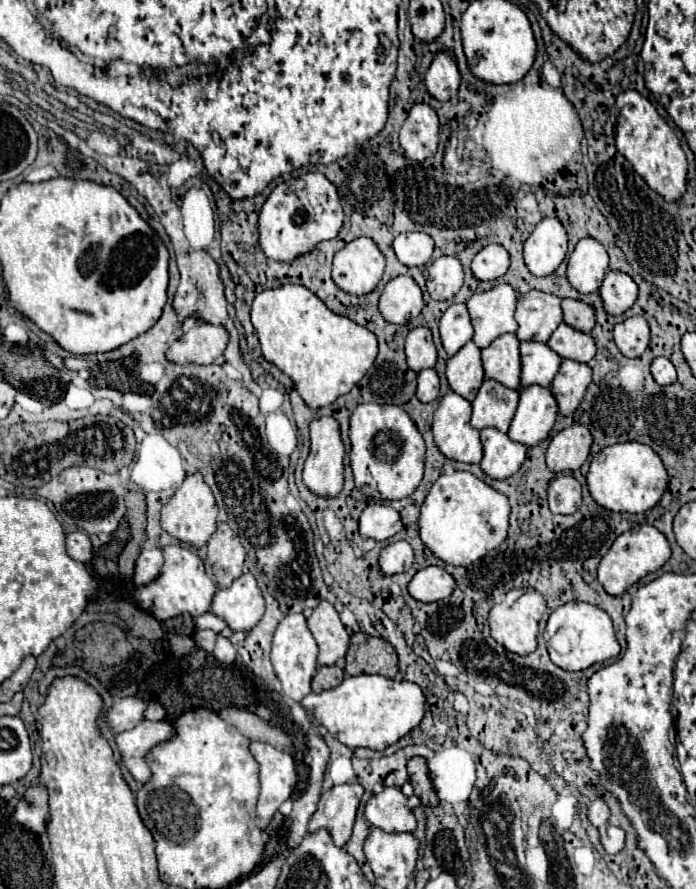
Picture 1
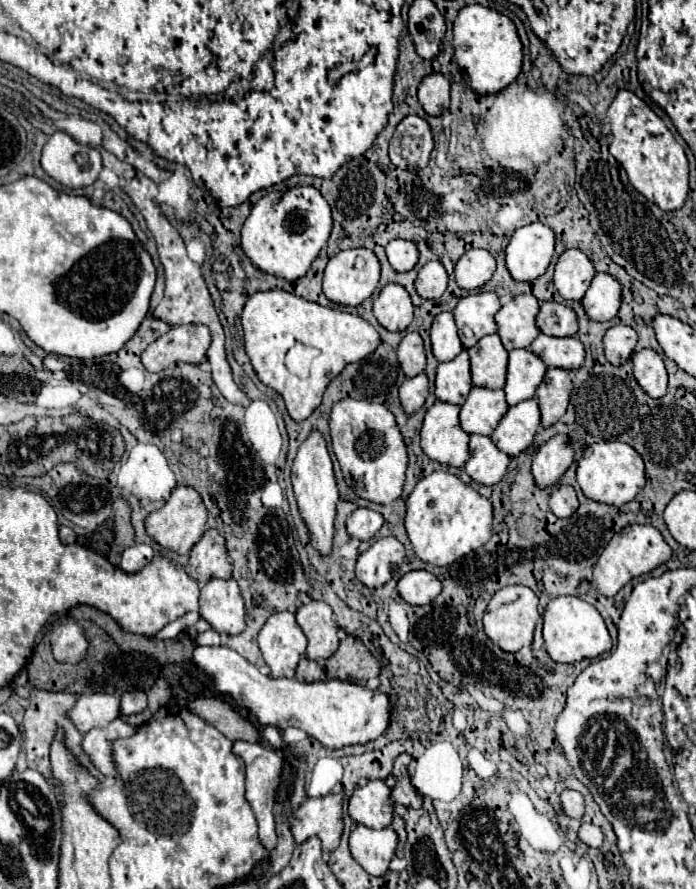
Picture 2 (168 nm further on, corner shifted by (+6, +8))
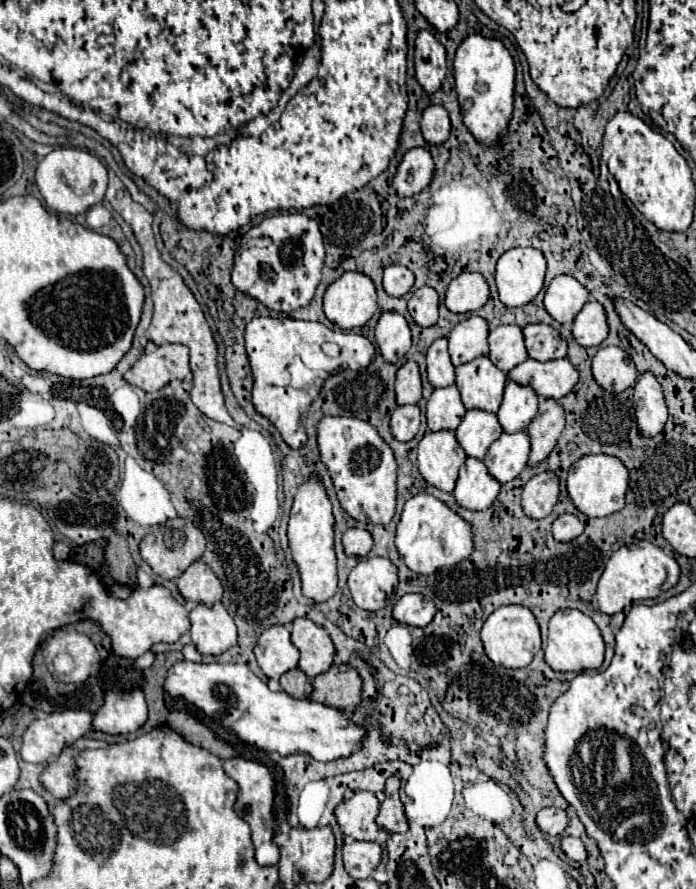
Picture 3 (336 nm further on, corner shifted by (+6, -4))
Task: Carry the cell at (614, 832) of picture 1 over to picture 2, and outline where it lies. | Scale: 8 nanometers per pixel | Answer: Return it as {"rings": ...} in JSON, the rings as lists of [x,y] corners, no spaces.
{"rings":[[[582,823],[580,831],[578,831],[578,837],[588,845],[588,847],[602,847],[604,843],[604,833],[598,825],[592,825],[592,823]]]}

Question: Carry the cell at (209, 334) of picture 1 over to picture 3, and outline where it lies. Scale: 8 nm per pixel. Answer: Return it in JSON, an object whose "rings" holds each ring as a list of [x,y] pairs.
{"rings":[[[162,345],[154,353],[142,355],[124,373],[124,379],[146,393],[152,393],[168,385],[172,379],[184,379],[188,373],[188,349],[180,345]]]}

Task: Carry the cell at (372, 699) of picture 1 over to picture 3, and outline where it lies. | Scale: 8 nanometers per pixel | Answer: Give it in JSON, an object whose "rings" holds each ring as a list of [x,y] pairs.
{"rings":[[[180,661],[168,669],[164,689],[172,697],[196,705],[220,727],[232,729],[240,741],[266,753],[278,753],[282,757],[308,753],[318,761],[334,761],[352,755],[364,739],[364,727],[354,725],[340,709],[310,699],[294,699],[284,691],[274,693],[246,665]]]}

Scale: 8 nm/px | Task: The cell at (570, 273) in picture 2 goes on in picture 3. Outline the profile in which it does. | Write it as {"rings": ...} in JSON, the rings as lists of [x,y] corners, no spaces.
{"rings":[[[570,275],[552,279],[544,295],[544,309],[558,323],[572,323],[588,301],[588,291]]]}

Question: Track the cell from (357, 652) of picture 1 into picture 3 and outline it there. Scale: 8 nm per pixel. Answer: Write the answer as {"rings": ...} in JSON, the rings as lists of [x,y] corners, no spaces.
{"rings":[[[338,665],[330,667],[326,673],[312,679],[310,699],[350,713],[360,705],[360,691],[362,691],[360,675],[348,665]]]}

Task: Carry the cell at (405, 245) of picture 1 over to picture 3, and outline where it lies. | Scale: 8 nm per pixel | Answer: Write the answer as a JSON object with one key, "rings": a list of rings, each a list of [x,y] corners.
{"rings":[[[390,265],[384,269],[384,291],[390,297],[406,295],[414,285],[414,273],[402,265]]]}

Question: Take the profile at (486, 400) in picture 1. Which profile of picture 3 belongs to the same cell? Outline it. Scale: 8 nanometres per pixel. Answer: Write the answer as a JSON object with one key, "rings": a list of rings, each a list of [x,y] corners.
{"rings":[[[468,411],[456,429],[456,439],[464,453],[474,459],[484,459],[488,447],[502,435],[502,427],[494,413]]]}

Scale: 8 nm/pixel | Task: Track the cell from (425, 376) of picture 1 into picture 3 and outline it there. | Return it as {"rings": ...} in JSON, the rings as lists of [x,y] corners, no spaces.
{"rings":[[[418,405],[396,407],[390,417],[390,431],[396,441],[410,441],[418,433],[420,409]]]}

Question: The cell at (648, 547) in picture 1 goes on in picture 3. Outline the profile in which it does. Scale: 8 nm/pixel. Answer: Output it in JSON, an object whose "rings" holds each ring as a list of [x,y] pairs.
{"rings":[[[640,541],[638,545],[624,545],[612,553],[606,563],[606,569],[598,581],[598,609],[606,615],[614,615],[624,611],[624,607],[632,605],[634,601],[656,599],[664,591],[672,589],[680,579],[680,567],[672,555],[666,555],[660,547],[648,541]]]}

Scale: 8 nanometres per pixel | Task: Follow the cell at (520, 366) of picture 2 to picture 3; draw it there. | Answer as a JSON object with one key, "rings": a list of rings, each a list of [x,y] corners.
{"rings":[[[508,381],[502,405],[496,413],[504,433],[526,431],[536,413],[538,413],[538,395],[530,387],[516,387],[516,383]]]}

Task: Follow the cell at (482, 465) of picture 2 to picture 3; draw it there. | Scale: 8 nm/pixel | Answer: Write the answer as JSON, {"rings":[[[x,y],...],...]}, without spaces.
{"rings":[[[468,457],[460,467],[460,475],[452,493],[460,507],[470,511],[484,511],[494,503],[498,491],[500,483],[488,475],[484,463]]]}

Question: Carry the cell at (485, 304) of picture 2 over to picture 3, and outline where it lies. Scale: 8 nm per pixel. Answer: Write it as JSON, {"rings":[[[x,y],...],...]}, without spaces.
{"rings":[[[478,315],[460,321],[448,335],[448,353],[454,367],[488,353],[488,323]]]}

